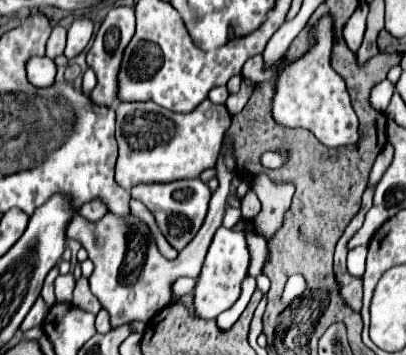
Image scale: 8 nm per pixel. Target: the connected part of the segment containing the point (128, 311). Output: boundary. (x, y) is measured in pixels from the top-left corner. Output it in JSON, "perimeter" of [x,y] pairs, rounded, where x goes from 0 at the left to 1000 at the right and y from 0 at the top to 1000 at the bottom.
{"perimeter":[[[547,408],[547,431],[532,454],[532,476],[537,476],[542,527],[522,544],[517,589],[502,617],[502,634],[429,735],[414,735],[394,718],[369,645],[355,628],[345,628],[335,611],[296,617],[276,600],[261,600],[241,628],[222,628],[222,623],[207,623],[197,606],[187,606],[167,628],[163,668],[192,673],[232,741],[232,763],[222,775],[222,814],[241,837],[246,859],[271,882],[276,921],[305,915],[310,904],[325,904],[325,899],[369,904],[389,876],[399,876],[419,854],[424,792],[448,777],[483,789],[490,780],[507,707],[522,685],[532,645],[547,634],[547,611],[557,594],[557,555],[567,544],[567,510],[576,499],[576,442],[571,442],[567,414]]]}

